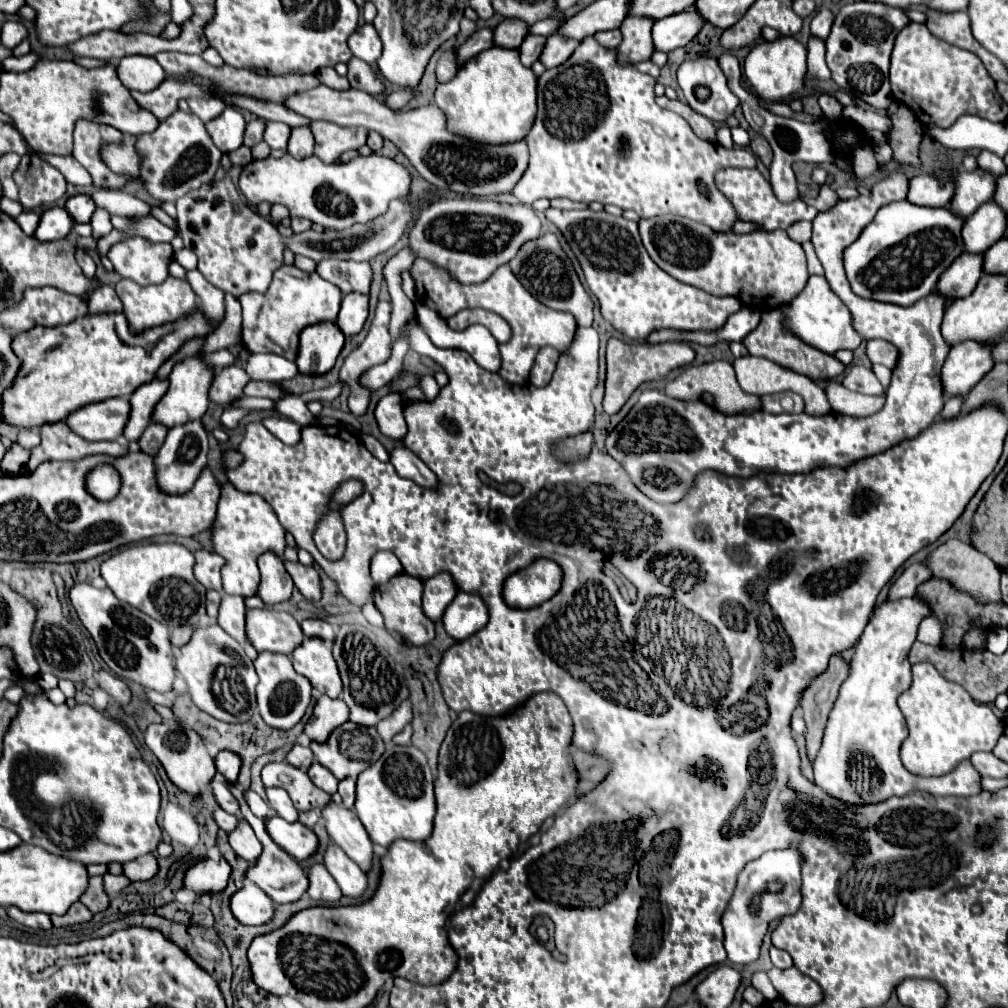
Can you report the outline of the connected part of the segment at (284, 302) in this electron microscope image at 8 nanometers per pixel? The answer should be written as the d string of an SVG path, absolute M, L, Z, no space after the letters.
M282 266L274 272L274 280L270 284L270 288L260 294L260 292L246 292L244 296L238 298L242 304L242 312L244 312L244 320L242 320L242 340L246 344L246 348L250 352L274 352L284 356L286 360L296 360L298 354L298 340L300 340L300 332L316 322L324 322L324 320L336 320L336 314L340 310L340 300L342 300L342 292L340 288L336 288L332 282L324 280L318 276L318 272L300 272L294 266Z

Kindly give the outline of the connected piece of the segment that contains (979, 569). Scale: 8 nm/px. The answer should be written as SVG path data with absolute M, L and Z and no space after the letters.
M948 540L926 558L926 564L932 568L934 576L952 580L952 584L964 588L980 602L1000 602L1000 568L986 554L978 552L974 546L964 544L960 540Z

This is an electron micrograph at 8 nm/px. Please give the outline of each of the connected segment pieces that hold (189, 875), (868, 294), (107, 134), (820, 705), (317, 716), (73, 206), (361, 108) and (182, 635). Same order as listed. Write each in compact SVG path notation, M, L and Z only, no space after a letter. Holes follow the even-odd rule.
M220 856L220 860L200 860L190 870L186 872L184 884L186 888L194 892L204 892L204 894L214 894L226 888L230 876L230 864Z
M906 200L886 204L884 208L878 210L874 220L862 230L860 238L854 244L850 244L850 248L846 248L844 252L844 266L852 290L864 298L884 300L900 306L910 306L918 302L922 296L928 296L936 288L936 282L940 280L942 272L962 254L962 226L964 218L956 216L950 208L926 208L910 204Z
M80 120L74 130L74 150L72 156L88 170L92 184L98 188L122 188L128 180L124 176L112 176L98 156L102 142L122 140L124 134L112 126L98 126L94 122Z
M832 658L830 666L824 674L820 674L806 690L800 700L800 706L804 708L804 720L806 720L806 748L808 748L808 758L814 760L822 732L826 728L828 714L832 710L832 704L836 702L840 684L848 676L848 664L842 662L842 658Z
M320 696L314 706L314 714L304 728L304 734L312 742L322 744L328 740L330 732L340 724L344 724L346 720L348 720L348 706L344 704L344 700L340 698L332 700L328 696Z
M76 194L76 196L68 198L66 208L76 222L90 222L90 218L96 210L96 204L88 194Z
M318 86L302 94L286 96L284 106L308 120L328 120L338 126L364 126L378 132L382 138L392 140L420 172L420 176L440 190L450 190L460 196L498 196L512 192L516 182L528 168L528 146L524 140L510 144L480 144L452 134L446 128L446 114L436 106L420 106L408 112L394 112L362 90L338 92L328 86ZM462 158L462 170L456 170ZM516 166L516 174L506 174Z
M176 626L172 630L172 644L184 646L192 638L192 632L194 632L194 626Z

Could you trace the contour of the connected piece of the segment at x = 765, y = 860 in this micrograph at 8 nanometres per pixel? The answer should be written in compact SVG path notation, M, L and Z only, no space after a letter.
M772 850L762 858L746 864L738 874L738 884L732 896L732 908L728 904L722 914L724 948L732 964L750 964L758 960L762 938L770 920L794 914L800 908L800 856L796 850Z

